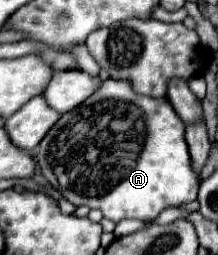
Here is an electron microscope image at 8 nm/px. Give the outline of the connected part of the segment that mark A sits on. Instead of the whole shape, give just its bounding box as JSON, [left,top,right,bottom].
[36,80,200,222]

